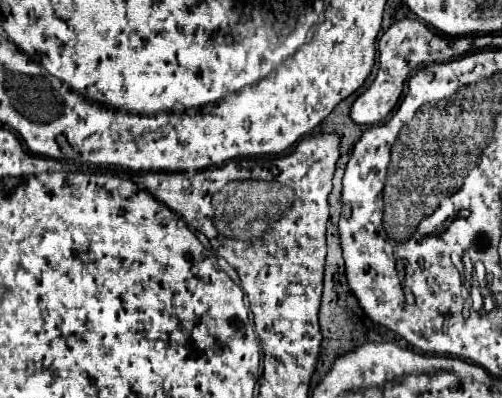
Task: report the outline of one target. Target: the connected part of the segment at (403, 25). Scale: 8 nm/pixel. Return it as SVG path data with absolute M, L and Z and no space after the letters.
M403 19L393 23L379 39L379 71L375 81L355 99L351 107L353 121L359 125L373 125L383 121L391 113L391 109L397 105L403 91L403 83L407 81L413 69L427 63L443 63L443 61L457 59L471 49L471 41L473 41L471 37L439 35L431 31L425 23L413 21L413 19Z

